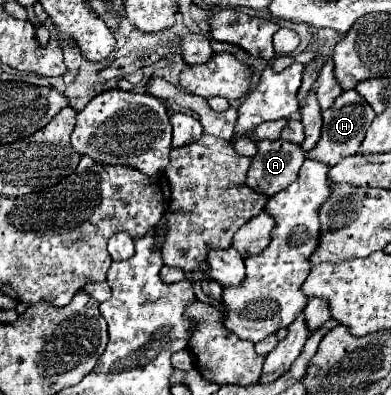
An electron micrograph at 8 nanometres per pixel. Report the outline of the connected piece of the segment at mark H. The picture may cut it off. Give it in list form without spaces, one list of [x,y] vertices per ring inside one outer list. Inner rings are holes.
[[[355,90],[343,92],[335,100],[335,104],[329,110],[323,112],[323,132],[321,132],[321,140],[305,156],[307,158],[313,158],[313,160],[319,160],[319,162],[325,162],[329,166],[335,166],[339,160],[343,160],[347,156],[353,156],[353,154],[359,154],[361,140],[365,138],[365,132],[369,130],[373,118],[375,118],[375,112],[365,102],[363,96],[359,96]]]

